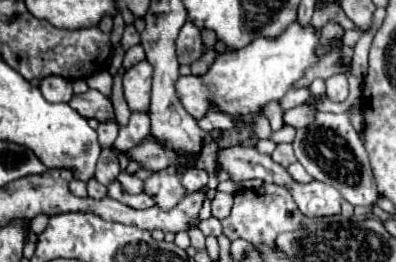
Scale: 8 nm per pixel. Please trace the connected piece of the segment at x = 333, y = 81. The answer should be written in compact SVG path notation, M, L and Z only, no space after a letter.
M336 73L326 79L326 95L332 101L344 101L348 97L348 81L344 73Z

